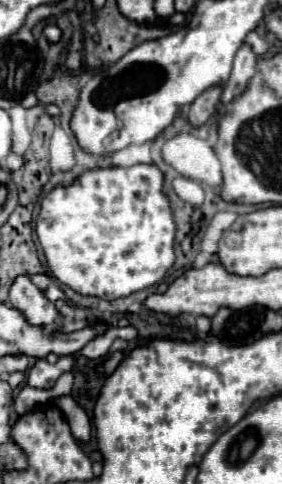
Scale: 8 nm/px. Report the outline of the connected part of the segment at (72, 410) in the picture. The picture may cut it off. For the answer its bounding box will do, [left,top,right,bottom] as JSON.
[53,395,91,443]

